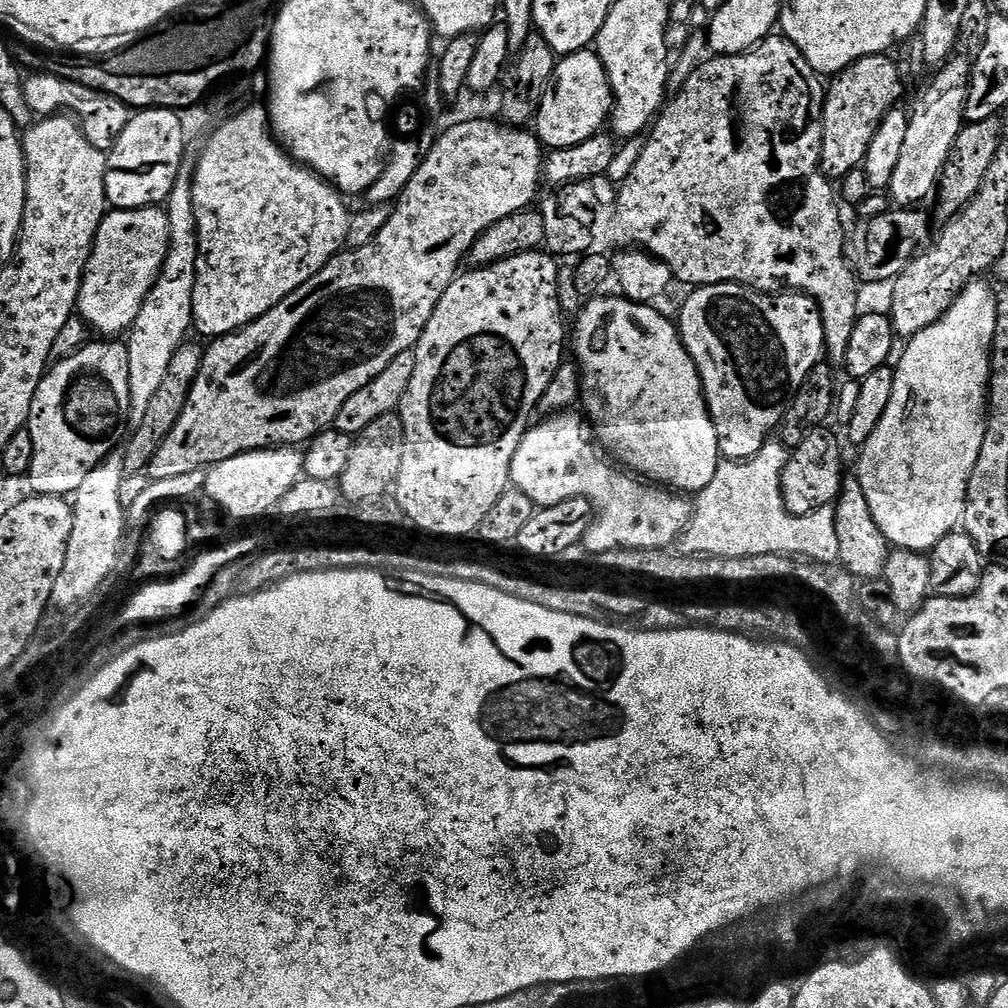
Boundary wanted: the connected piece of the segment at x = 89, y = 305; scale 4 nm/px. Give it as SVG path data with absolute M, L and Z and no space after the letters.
M163 207L118 208L105 215L98 226L98 234L80 283L80 296L76 299L78 314L88 323L89 329L96 331L97 328L100 334L108 338L119 337L119 332L124 334L131 329L134 318L138 318L138 310L142 310L142 302L146 302L154 282L160 276L169 242L170 222Z

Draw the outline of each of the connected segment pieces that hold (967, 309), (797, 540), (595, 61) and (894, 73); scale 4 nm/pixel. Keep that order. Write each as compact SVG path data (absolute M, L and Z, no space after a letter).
M977 278L971 284L967 284L960 296L952 303L950 310L938 322L926 326L918 335L911 337L904 348L904 353L899 356L894 364L894 394L890 394L890 406L886 406L886 414L882 414L882 422L878 422L878 430L870 434L870 438L859 449L860 469L858 475L862 482L862 490L866 490L866 502L870 502L870 514L874 514L874 522L886 534L889 545L900 550L910 552L927 553L933 549L935 544L942 538L957 531L964 519L964 507L968 501L968 483L974 474L974 466L982 454L982 442L986 438L988 429L988 393L990 391L990 377L992 375L992 343L996 333L998 322L998 296L991 283L983 284L983 279Z
M769 439L748 460L721 459L710 486L695 493L692 506L692 517L678 541L678 552L681 556L725 556L726 558L746 558L762 554L778 554L814 560L817 564L834 564L840 559L838 554L838 530L836 529L835 507L820 508L805 516L796 516L786 506L782 496L782 476L786 470L789 449L779 439Z
M587 48L572 55L561 57L556 63L553 81L548 84L548 89L540 100L540 108L534 117L534 125L536 124L534 130L537 139L540 140L543 147L550 150L566 149L567 146L576 146L584 142L605 127L611 117L614 100L615 96L612 93L609 78L605 74L605 68L595 51Z
M881 54L862 58L846 70L837 72L831 83L827 85L824 98L824 133L820 151L820 171L828 177L829 181L843 181L846 174L863 165L866 150L870 150L870 142L874 142L874 134L878 134L878 126L884 121L888 111L901 103L900 99L904 96L904 76L900 73L899 66L890 57L891 55Z

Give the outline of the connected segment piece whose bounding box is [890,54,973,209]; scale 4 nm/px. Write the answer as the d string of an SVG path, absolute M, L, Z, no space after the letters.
M961 54L953 55L952 59L935 73L932 85L924 92L924 97L916 104L916 109L911 109L906 130L906 143L902 145L902 154L898 157L898 166L894 170L894 178L890 189L890 200L893 205L901 209L923 205L923 200L928 195L935 193L941 172L944 171L944 163L956 146L956 139L961 128L966 123L964 104L968 100L968 85L972 78L973 61Z

